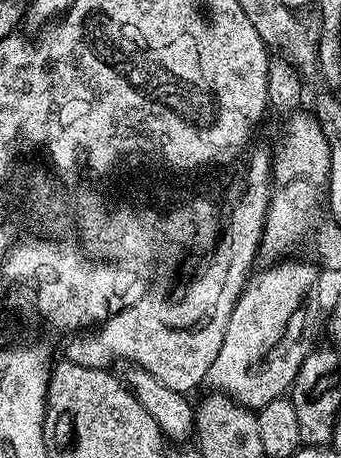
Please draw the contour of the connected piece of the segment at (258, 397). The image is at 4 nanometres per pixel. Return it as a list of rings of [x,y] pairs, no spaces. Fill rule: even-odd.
[[[282,259],[268,265],[266,272],[258,271],[246,285],[241,297],[237,300],[235,310],[231,314],[231,322],[227,322],[227,335],[223,338],[223,347],[215,362],[211,362],[208,383],[216,391],[232,396],[246,408],[261,409],[273,399],[284,397],[292,389],[293,379],[299,374],[305,357],[314,347],[313,316],[309,313],[309,295],[317,284],[316,263],[308,264],[305,260]]]

